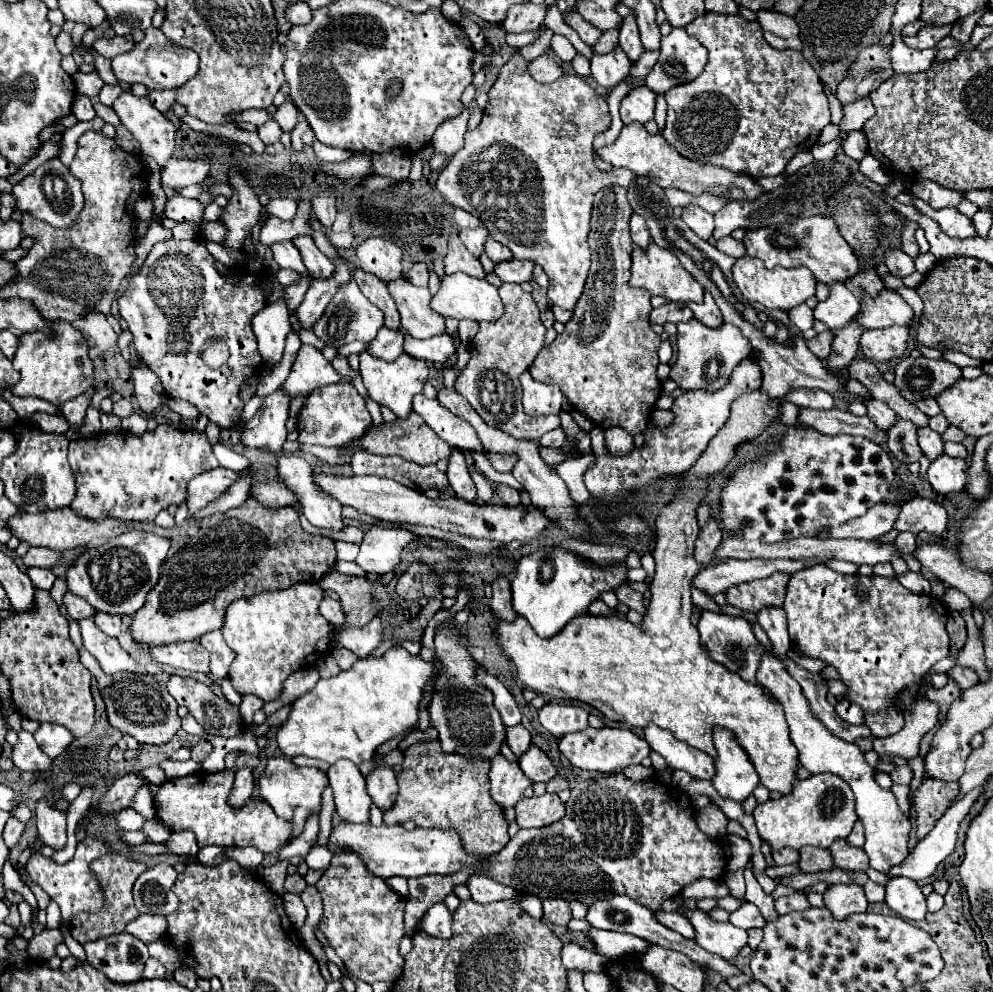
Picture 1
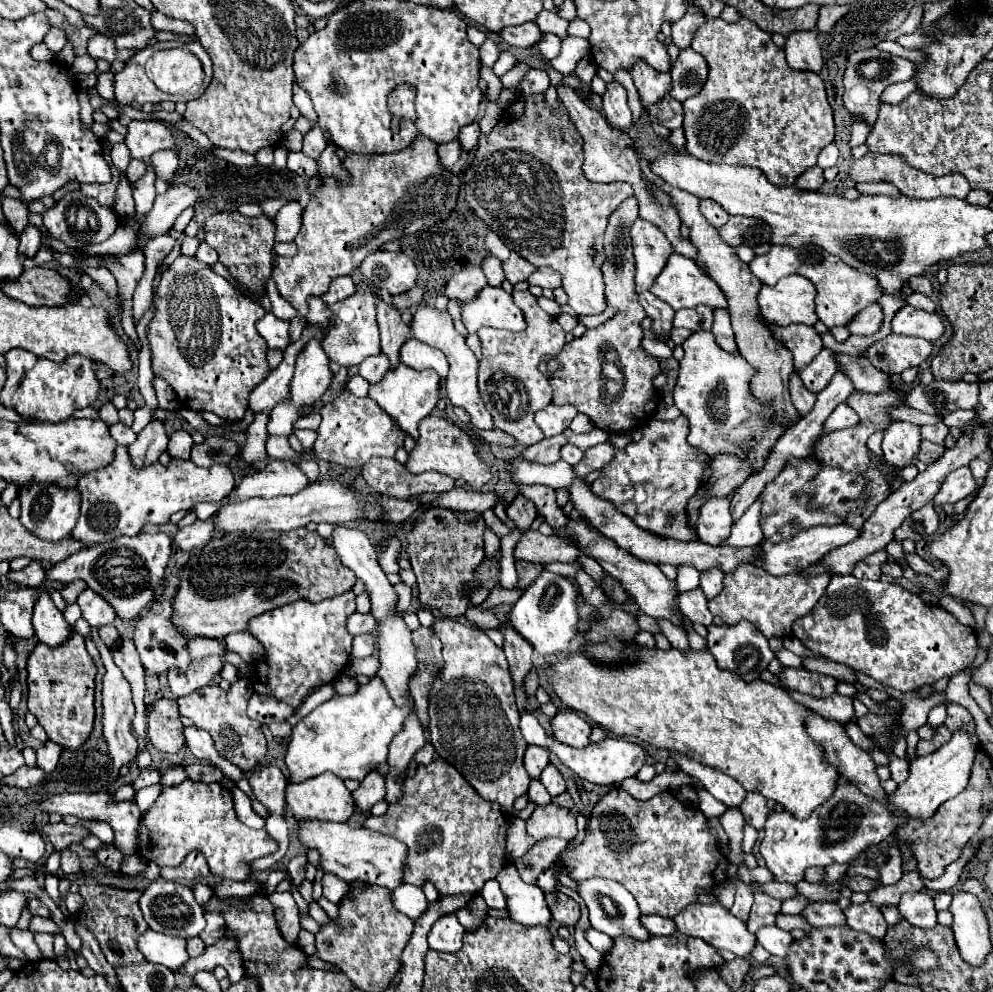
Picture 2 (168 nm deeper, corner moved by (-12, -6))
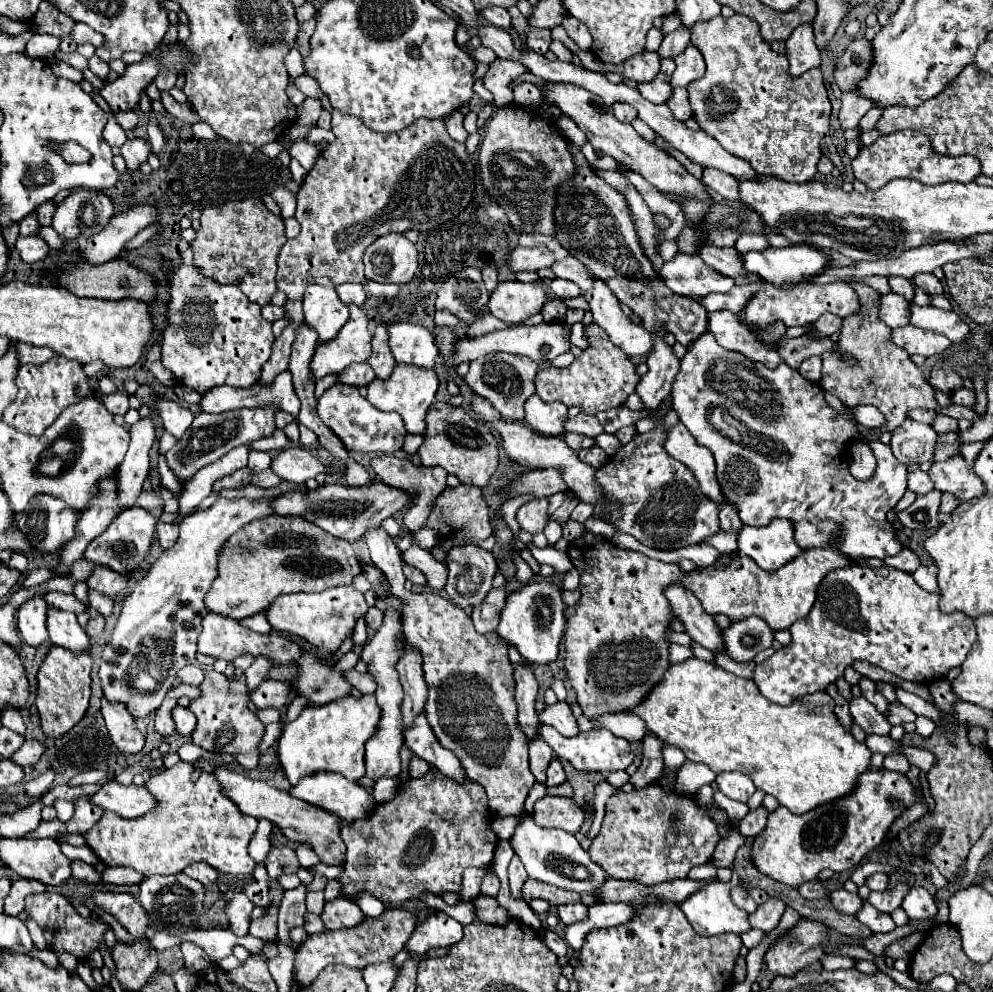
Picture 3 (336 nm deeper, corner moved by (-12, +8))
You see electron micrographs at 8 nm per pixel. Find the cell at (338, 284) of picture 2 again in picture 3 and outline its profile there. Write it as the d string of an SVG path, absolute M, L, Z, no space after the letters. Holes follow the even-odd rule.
M354 282L338 284L338 286L336 286L336 294L340 296L340 300L342 300L344 304L356 304L356 306L362 306L364 300L366 300L364 286L362 286L362 284L354 284Z

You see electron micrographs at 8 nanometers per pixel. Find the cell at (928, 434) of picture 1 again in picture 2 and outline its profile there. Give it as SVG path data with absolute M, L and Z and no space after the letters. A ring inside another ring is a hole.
M936 424L936 426L922 426L920 428L922 438L930 440L934 444L944 444L944 438L948 434L948 426L946 424Z

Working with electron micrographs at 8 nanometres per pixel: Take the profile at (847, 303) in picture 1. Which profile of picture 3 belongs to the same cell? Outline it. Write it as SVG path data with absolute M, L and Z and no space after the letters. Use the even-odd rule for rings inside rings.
M894 292L882 294L880 296L880 312L878 312L878 316L890 328L906 326L908 324L908 302L902 296L894 294Z

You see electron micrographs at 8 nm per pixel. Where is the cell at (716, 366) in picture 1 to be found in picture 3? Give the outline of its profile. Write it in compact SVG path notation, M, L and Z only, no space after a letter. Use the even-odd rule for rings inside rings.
M704 332L700 338L696 338L696 340L686 348L686 354L684 354L684 358L682 358L680 364L682 364L682 366L680 366L680 372L678 372L678 376L676 376L674 384L672 384L672 394L670 394L672 400L674 400L672 406L674 406L674 410L678 412L680 422L688 428L688 432L696 438L696 442L698 442L700 446L706 446L708 450L712 450L714 458L716 458L716 468L718 468L718 470L716 470L716 476L720 478L720 482L722 482L722 486L724 486L726 502L732 502L732 504L738 508L740 520L742 520L744 524L750 524L750 526L764 526L764 522L770 522L770 520L774 520L774 518L788 518L788 520L794 522L794 528L796 528L796 542L798 542L800 548L804 548L804 550L814 548L814 546L826 546L826 544L830 542L830 538L832 538L834 532L844 530L844 532L838 536L838 540L840 540L840 550L842 550L842 552L846 554L846 558L850 558L852 562L856 562L856 560L862 558L862 556L864 556L864 558L870 558L870 556L872 556L872 558L884 560L886 556L894 556L894 554L898 554L898 552L902 550L902 544L894 538L894 530L892 530L892 526L890 526L888 520L886 520L886 512L888 512L890 508L894 508L894 506L898 504L898 500L904 496L904 492L906 492L908 468L906 468L906 464L902 464L902 462L896 460L896 456L892 454L890 446L886 446L886 444L872 444L874 456L878 458L876 474L874 474L872 480L868 480L868 482L858 482L856 478L852 478L850 472L848 472L848 450L846 450L848 446L846 446L846 444L848 444L852 438L856 438L858 430L856 430L856 422L854 422L850 410L846 410L844 414L838 414L836 410L832 410L832 408L826 404L820 386L814 384L814 382L808 382L806 378L802 378L796 370L792 370L792 368L786 366L786 364L778 366L776 370L770 370L770 368L766 368L766 366L760 364L760 362L750 362L746 356L742 356L742 354L738 354L738 352L724 350L724 348L716 342L716 338L714 338L712 332Z

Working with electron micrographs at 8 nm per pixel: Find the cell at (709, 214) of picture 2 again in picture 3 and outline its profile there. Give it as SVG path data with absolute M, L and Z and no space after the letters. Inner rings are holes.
M706 168L704 174L702 174L702 182L716 194L720 194L724 200L738 200L738 194L736 194L736 180L726 174L726 172L720 172L716 168Z

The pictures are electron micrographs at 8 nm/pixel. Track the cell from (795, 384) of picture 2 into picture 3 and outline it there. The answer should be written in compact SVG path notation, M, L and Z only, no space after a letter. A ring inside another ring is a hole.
M730 310L712 312L708 316L708 330L712 330L718 344L724 346L726 350L740 352L746 358L766 364L768 368L776 368L784 362L776 350L772 350L770 346L764 346L764 342L760 342L752 334L752 330L748 330L748 326L740 322L738 314Z

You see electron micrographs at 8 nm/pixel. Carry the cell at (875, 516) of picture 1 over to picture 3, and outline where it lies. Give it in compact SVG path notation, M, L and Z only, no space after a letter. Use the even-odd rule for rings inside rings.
M782 518L762 528L742 526L738 550L750 556L762 570L778 570L802 552L794 540L794 524Z

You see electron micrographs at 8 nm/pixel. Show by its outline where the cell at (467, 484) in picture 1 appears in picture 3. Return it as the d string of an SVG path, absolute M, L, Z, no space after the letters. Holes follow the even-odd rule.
M452 548L448 552L446 594L460 608L478 606L492 588L496 558L484 548Z

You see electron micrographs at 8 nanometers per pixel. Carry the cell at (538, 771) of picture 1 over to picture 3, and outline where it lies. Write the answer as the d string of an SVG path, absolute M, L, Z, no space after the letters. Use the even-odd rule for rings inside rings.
M554 758L546 770L548 774L548 780L546 780L546 786L558 786L566 780L566 774L564 774L564 768L562 768L562 762L558 758Z

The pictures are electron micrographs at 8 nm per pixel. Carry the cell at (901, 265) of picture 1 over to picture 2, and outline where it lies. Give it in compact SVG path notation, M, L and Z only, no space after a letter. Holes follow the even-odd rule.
M914 276L914 278L910 278L910 288L914 290L914 292L920 292L920 294L926 294L926 296L932 296L932 284L930 284L930 280L926 280L924 276Z

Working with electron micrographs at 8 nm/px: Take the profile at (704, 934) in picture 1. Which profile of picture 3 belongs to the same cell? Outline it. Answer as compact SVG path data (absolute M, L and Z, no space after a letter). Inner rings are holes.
M736 880L708 884L680 904L688 922L698 934L744 934L752 930L748 922L748 912L734 906L734 902L730 900L730 890L734 883Z

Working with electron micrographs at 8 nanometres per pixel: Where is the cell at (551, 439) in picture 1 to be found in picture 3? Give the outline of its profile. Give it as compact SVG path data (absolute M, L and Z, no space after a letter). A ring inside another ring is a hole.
M566 434L564 440L566 440L566 444L568 444L572 450L576 450L576 452L594 444L592 438L584 438L584 436L580 436L580 434Z

